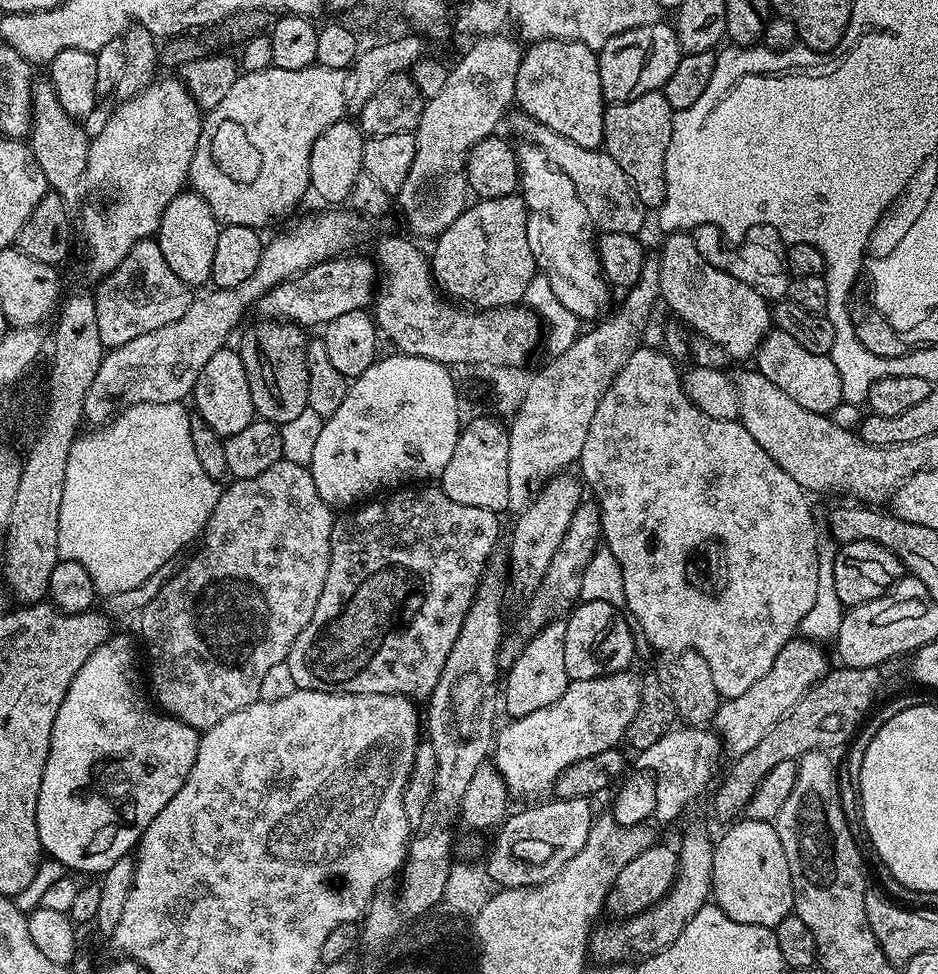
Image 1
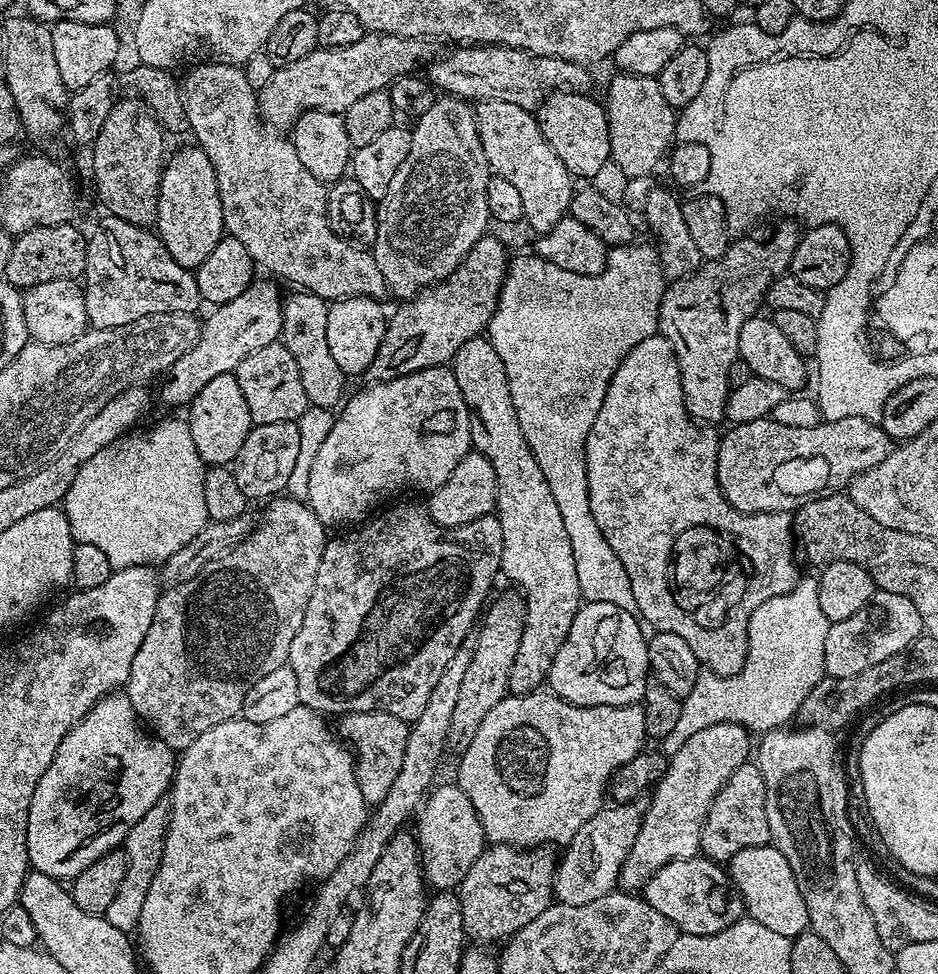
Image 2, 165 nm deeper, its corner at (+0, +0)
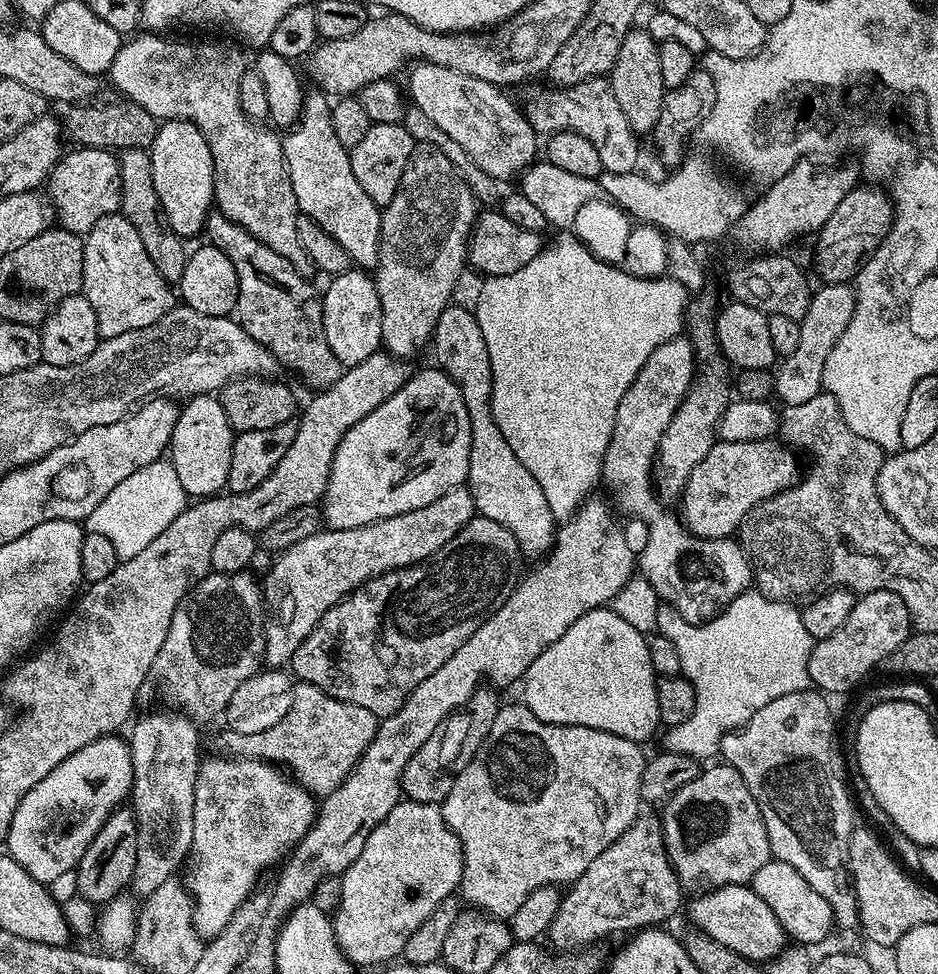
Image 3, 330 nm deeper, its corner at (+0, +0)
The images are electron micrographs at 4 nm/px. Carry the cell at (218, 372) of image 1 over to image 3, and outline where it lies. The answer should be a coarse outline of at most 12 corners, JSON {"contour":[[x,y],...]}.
{"contour":[[215,395],[180,408],[170,459],[192,498],[228,486],[234,429]]}

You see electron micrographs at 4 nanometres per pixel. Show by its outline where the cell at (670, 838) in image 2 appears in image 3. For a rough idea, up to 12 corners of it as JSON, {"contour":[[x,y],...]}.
{"contour":[[635,822],[563,893],[560,954],[667,925],[682,885],[662,824]]}

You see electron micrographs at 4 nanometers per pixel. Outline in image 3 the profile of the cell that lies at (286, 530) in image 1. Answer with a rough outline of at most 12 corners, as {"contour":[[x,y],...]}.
{"contour":[[211,571],[174,610],[154,676],[191,720],[261,671],[266,596]]}

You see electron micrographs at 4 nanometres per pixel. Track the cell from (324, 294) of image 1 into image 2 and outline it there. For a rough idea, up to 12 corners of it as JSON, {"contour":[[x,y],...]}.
{"contour":[[271,279],[203,317],[163,377],[162,403],[191,404],[242,358],[280,340]]}

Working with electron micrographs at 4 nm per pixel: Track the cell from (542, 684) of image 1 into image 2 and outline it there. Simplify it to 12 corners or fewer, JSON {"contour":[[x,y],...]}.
{"contour":[[481,334],[450,362],[494,468],[524,598],[509,693],[547,681],[582,597],[574,550]]}

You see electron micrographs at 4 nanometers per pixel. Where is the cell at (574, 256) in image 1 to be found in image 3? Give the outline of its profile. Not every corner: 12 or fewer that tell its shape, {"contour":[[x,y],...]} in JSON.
{"contour":[[413,63],[411,103],[493,180],[537,159],[497,85]]}

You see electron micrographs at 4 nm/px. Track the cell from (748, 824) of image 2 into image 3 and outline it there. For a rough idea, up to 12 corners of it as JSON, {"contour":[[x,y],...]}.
{"contour":[[734,766],[705,767],[663,805],[685,889],[748,884],[773,859]]}

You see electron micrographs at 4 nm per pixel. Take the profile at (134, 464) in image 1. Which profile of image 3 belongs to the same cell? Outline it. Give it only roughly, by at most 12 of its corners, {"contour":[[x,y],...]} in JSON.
{"contour":[[161,458],[88,515],[120,561],[146,550],[189,503]]}

